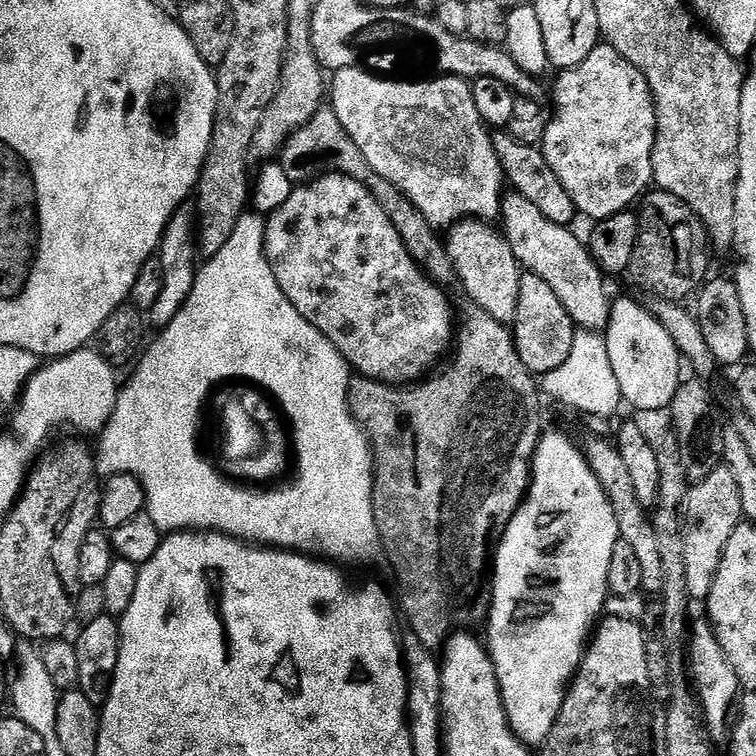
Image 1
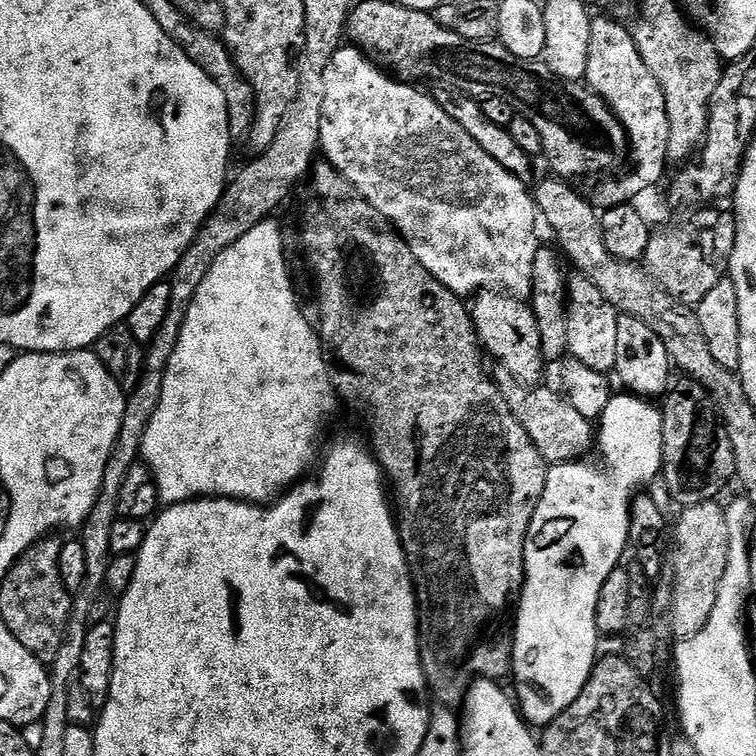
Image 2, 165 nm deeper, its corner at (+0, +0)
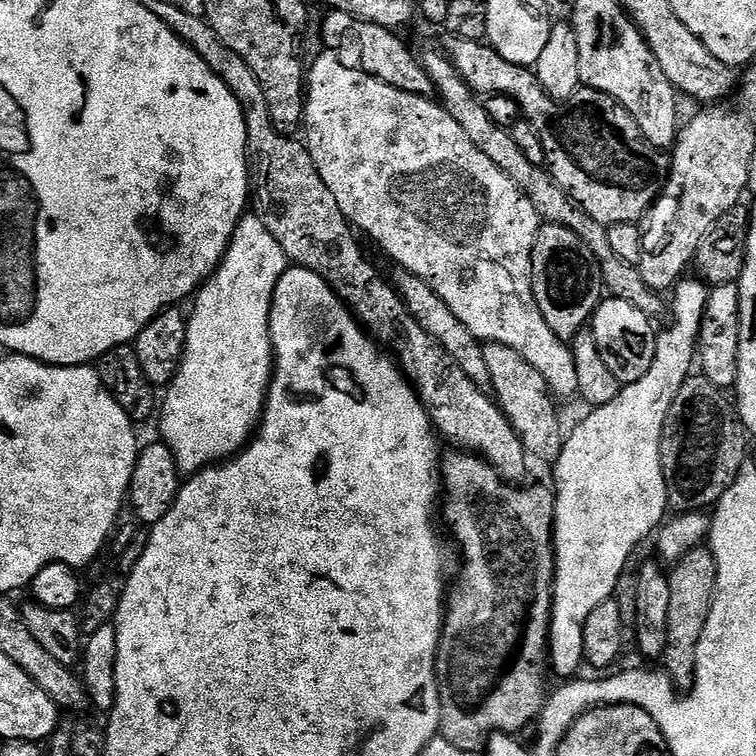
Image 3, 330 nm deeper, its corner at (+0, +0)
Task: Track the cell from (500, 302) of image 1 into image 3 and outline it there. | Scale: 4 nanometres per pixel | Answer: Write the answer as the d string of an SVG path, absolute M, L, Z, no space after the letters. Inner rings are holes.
M484 344L483 354L486 367L492 379L490 392L510 422L525 452L529 457L554 462L564 449L565 433L560 433L560 416L556 413L557 401L548 389L546 378L522 358L516 350L510 350L501 344Z

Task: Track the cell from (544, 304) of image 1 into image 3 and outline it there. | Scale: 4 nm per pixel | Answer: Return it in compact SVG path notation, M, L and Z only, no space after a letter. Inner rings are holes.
M541 223L538 234L534 238L532 251L532 293L534 302L538 302L538 310L542 310L542 318L546 318L546 326L554 330L556 337L565 342L571 342L576 339L579 332L585 331L592 315L596 313L597 306L602 303L605 292L600 264L586 246L586 242L582 242L582 238L578 238L578 234L574 234L574 230L566 226Z

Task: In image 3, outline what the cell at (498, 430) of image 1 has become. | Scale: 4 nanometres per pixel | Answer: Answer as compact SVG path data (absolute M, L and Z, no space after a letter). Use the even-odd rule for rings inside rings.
M452 450L443 457L440 466L440 479L442 481L442 516L444 512L444 520L448 523L448 528L452 531L452 536L456 539L456 544L460 547L460 552L464 555L464 565L460 568L460 573L456 576L456 581L451 581L450 587L446 592L446 607L444 609L444 623L440 629L440 641L436 647L436 685L438 686L438 694L440 695L440 730L439 735L446 741L450 742L450 746L458 746L458 750L466 750L470 754L476 754L476 751L483 749L495 732L505 734L520 734L524 727L531 725L533 721L539 717L540 712L544 708L546 699L546 687L544 683L550 677L550 633L552 630L552 585L556 582L556 549L552 547L552 527L556 521L556 493L551 487L548 488L528 488L529 486L517 486L508 483L498 475L491 464L484 459L483 456L478 456L463 450Z

